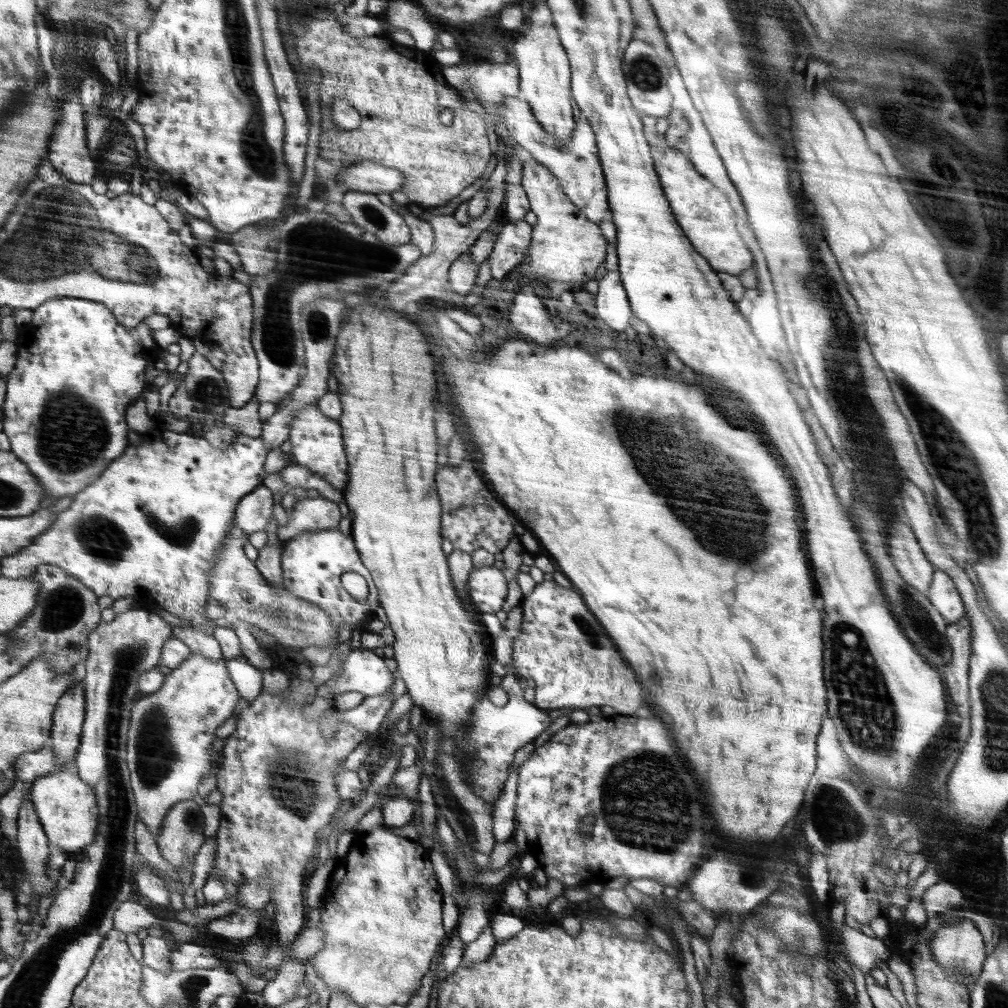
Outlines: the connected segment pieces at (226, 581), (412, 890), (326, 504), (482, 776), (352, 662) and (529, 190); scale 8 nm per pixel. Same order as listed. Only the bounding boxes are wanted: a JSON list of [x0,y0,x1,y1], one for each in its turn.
[[210,518,338,650],[311,826,444,1007],[277,496,342,543],[459,675,552,808],[332,649,394,697],[513,159,607,289]]

